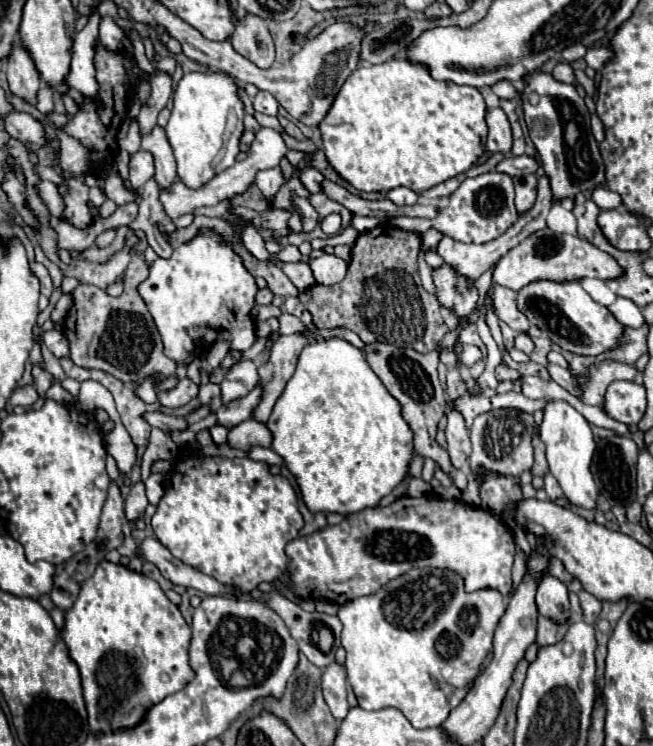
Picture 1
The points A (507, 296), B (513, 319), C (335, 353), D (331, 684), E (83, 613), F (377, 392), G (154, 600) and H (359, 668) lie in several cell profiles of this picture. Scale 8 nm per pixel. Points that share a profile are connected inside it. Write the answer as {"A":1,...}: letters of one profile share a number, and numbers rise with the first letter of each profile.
{"A":1,"B":1,"C":2,"D":3,"E":4,"F":2,"G":4,"H":5}

